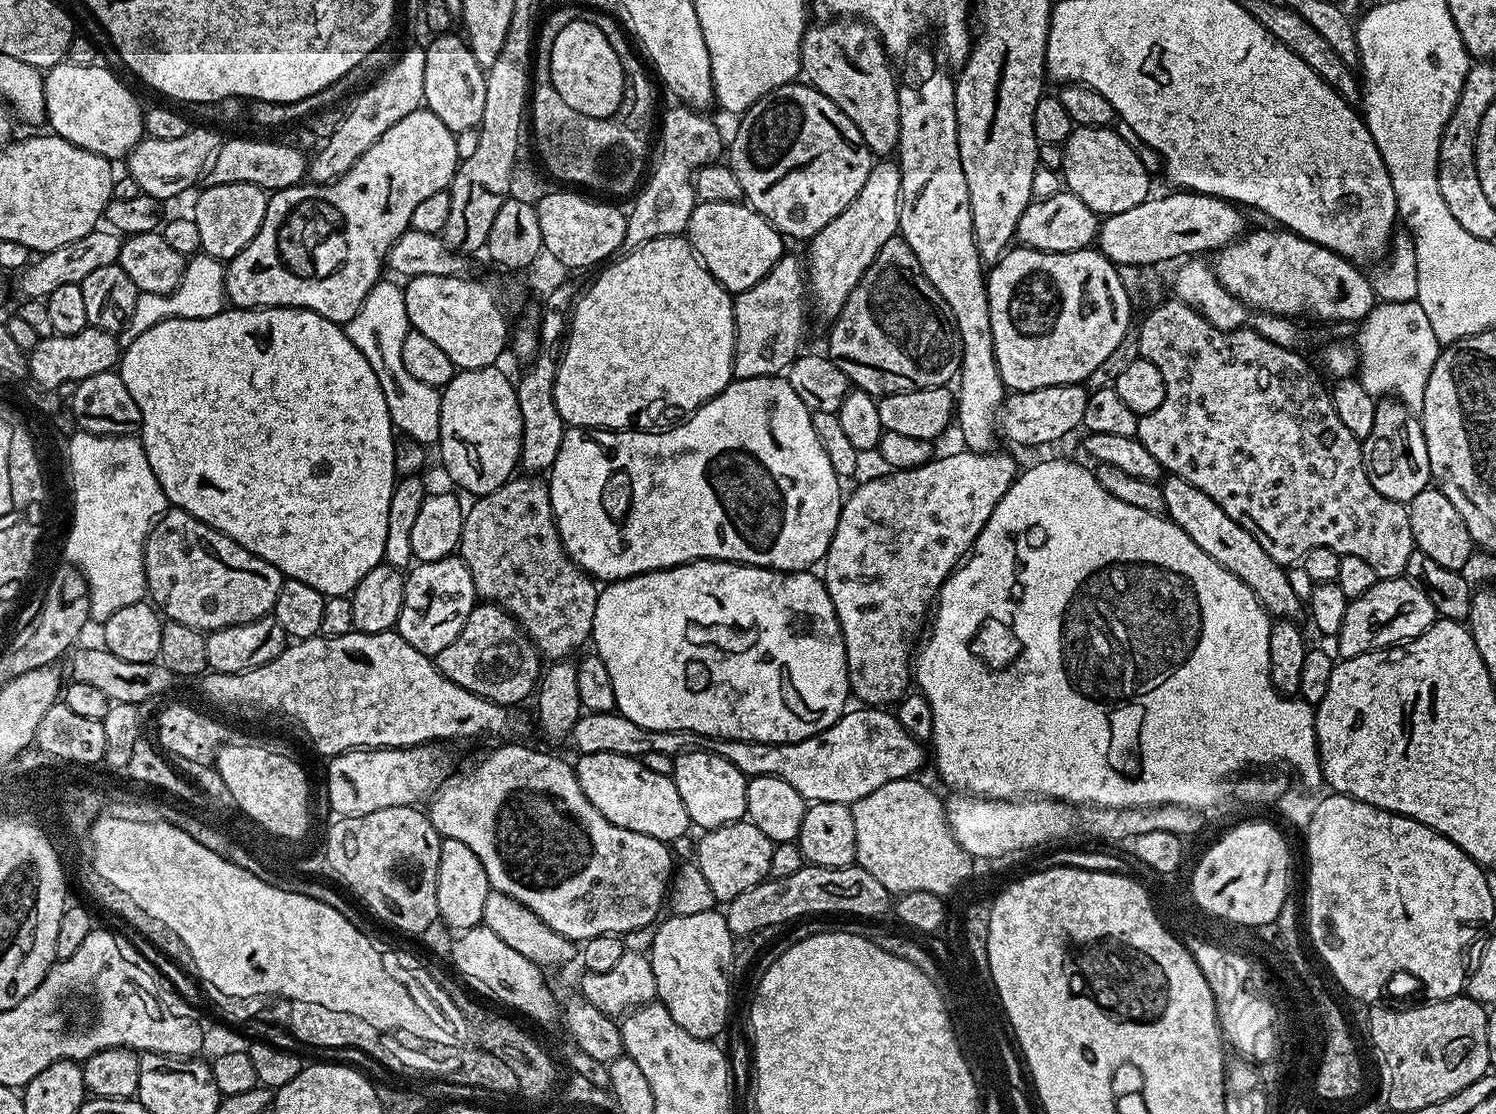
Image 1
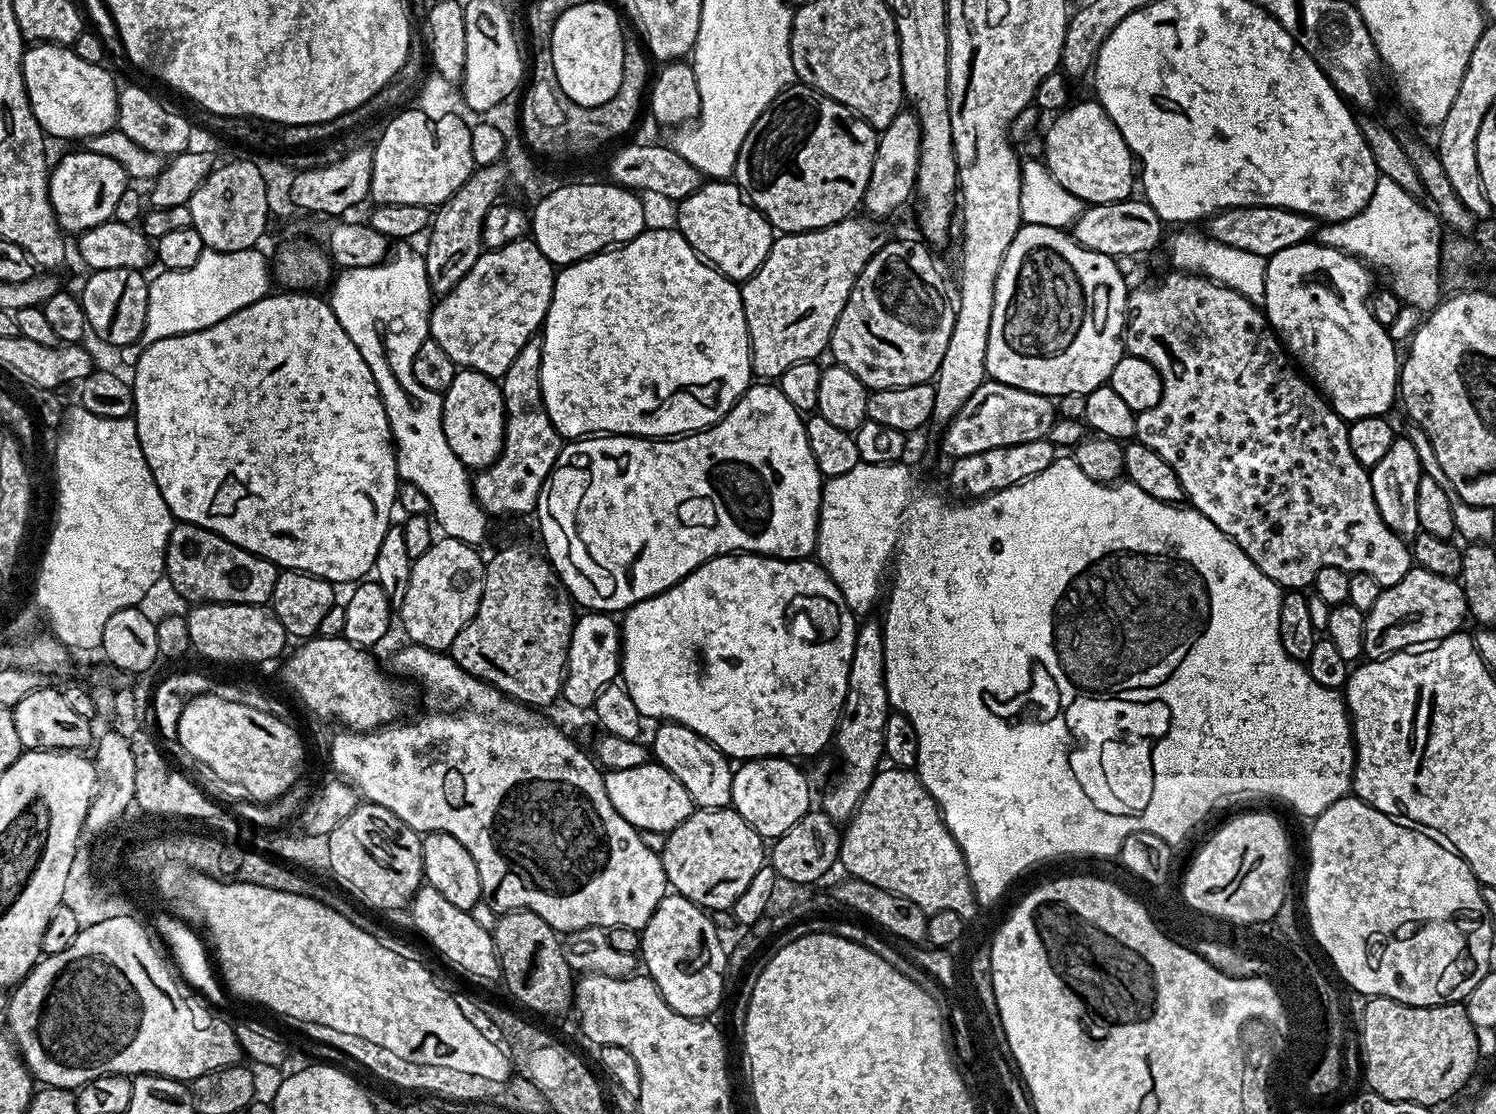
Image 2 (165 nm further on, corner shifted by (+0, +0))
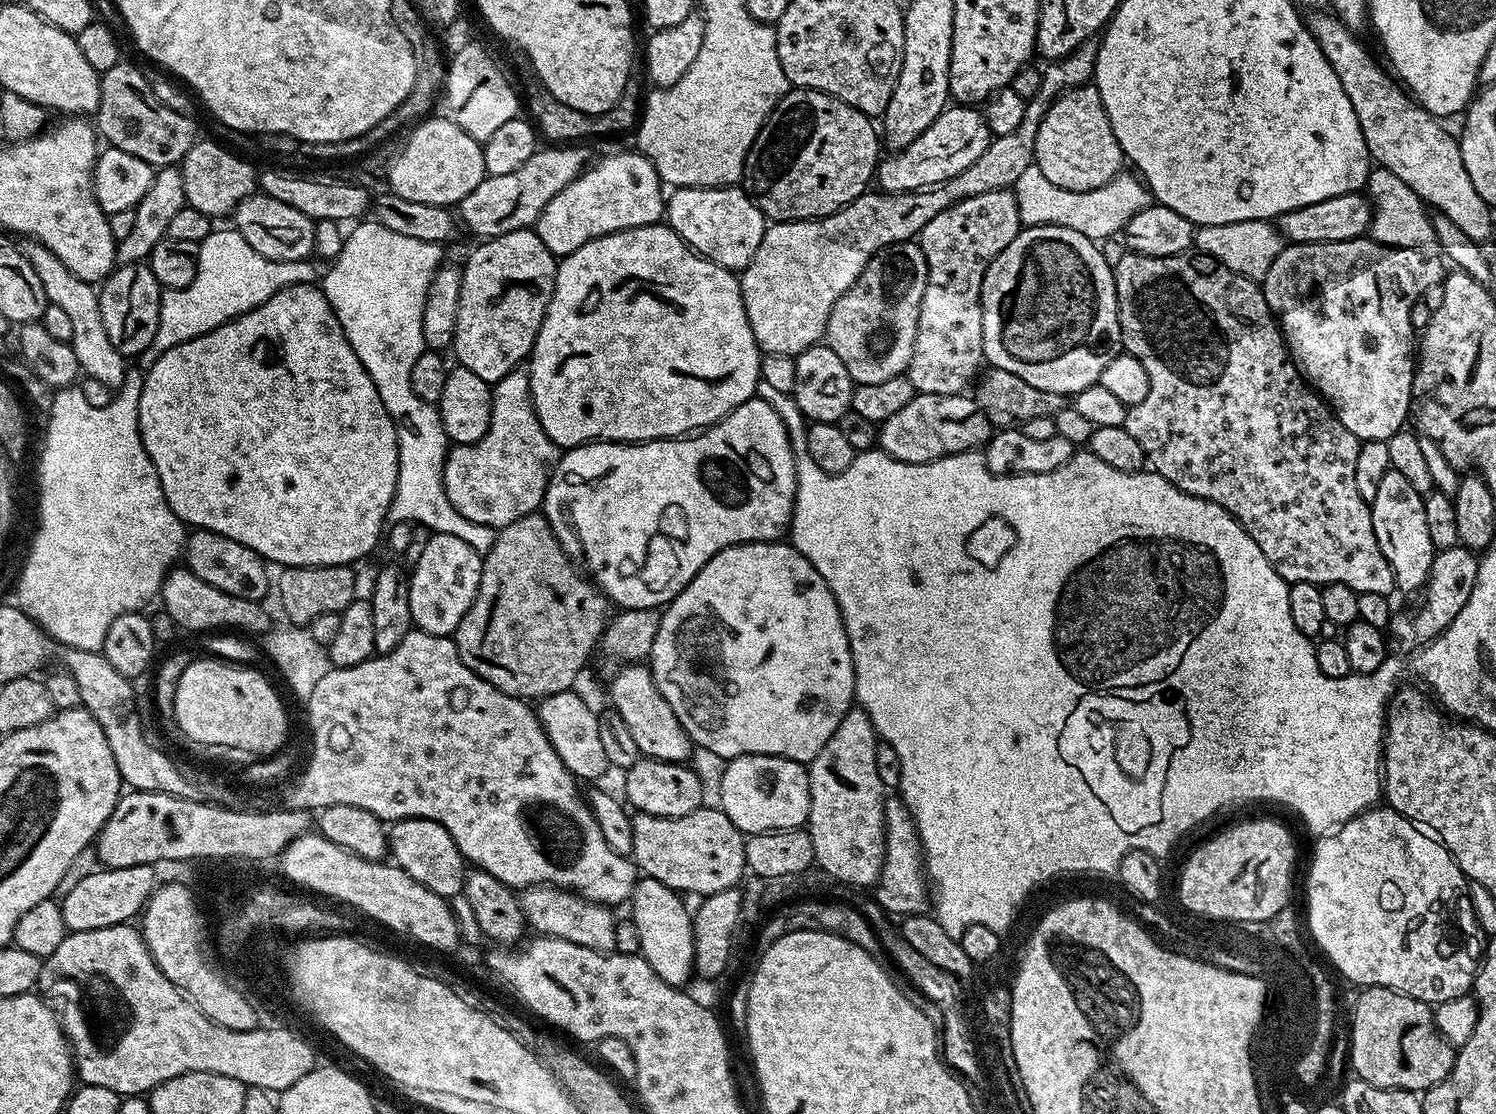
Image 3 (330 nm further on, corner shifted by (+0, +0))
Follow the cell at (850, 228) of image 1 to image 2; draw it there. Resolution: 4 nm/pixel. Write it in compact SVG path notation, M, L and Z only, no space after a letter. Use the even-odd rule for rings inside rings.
M901 110L879 133L874 154L874 166L870 170L870 182L864 192L862 208L869 217L881 218L896 212L908 199L913 199L920 165L920 123L915 111Z

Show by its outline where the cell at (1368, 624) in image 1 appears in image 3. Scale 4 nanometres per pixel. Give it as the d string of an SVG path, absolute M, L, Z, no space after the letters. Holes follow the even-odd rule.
M1457 546L1439 549L1432 557L1428 582L1422 592L1424 605L1417 612L1408 612L1405 616L1393 615L1390 625L1390 636L1391 632L1393 636L1391 639L1393 641L1396 639L1398 643L1415 649L1417 646L1427 644L1429 640L1433 640L1435 636L1447 630L1450 622L1458 618L1458 610L1466 606L1466 598L1470 598L1470 590L1474 590L1479 565L1477 553L1471 548Z

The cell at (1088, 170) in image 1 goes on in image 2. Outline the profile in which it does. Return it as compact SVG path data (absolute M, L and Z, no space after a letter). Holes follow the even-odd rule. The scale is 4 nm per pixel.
M1089 98L1081 104L1073 103L1064 108L1056 118L1044 136L1042 153L1050 174L1054 174L1054 178L1058 178L1058 182L1062 182L1062 186L1085 205L1129 199L1133 195L1134 157L1103 106Z

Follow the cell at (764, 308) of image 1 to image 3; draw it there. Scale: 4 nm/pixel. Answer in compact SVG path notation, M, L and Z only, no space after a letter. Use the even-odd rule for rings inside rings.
M1095 39L1079 44L1070 54L1060 60L1053 60L1043 69L1038 92L1030 97L1025 106L1022 122L1015 127L1014 132L993 135L992 144L986 146L982 158L978 162L966 166L962 174L950 178L946 183L935 188L921 188L919 192L882 192L869 190L864 192L854 202L840 208L833 216L821 216L819 220L786 220L772 222L765 227L762 242L758 242L758 250L754 250L754 258L739 273L740 293L746 306L746 318L750 322L750 330L754 330L756 345L764 354L786 354L797 357L806 349L814 347L824 340L826 322L830 318L830 310L834 310L834 302L854 286L854 282L862 274L862 270L888 244L903 244L919 237L922 226L930 222L937 214L942 214L952 204L960 200L972 198L974 194L986 194L990 190L1002 188L1011 189L1018 178L1036 159L1036 139L1038 126L1042 126L1042 118L1046 110L1063 92L1079 88L1082 84L1093 83L1096 74Z

